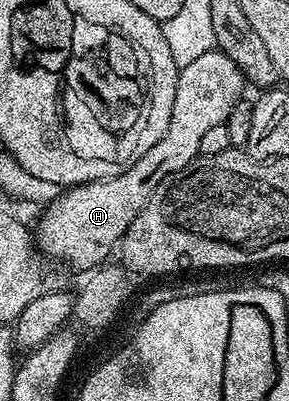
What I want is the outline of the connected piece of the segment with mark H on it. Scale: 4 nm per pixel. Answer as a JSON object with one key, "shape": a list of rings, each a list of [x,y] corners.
{"shape":[[[218,48],[205,52],[205,56],[197,56],[193,64],[185,64],[179,72],[177,92],[173,96],[173,114],[169,120],[169,128],[165,128],[165,136],[161,136],[161,140],[157,140],[157,144],[153,144],[153,148],[149,148],[149,152],[145,152],[145,156],[141,156],[141,160],[137,160],[133,168],[100,182],[66,187],[54,200],[44,205],[39,223],[33,226],[33,237],[40,255],[48,259],[60,258],[65,265],[72,266],[73,269],[79,270],[78,272],[94,270],[104,265],[110,259],[107,257],[118,247],[119,240],[129,228],[129,224],[133,224],[137,212],[141,212],[149,196],[153,196],[157,184],[161,184],[165,176],[185,168],[185,164],[200,157],[199,149],[205,131],[226,123],[229,112],[233,112],[235,105],[244,97],[243,86],[245,87],[245,79],[241,68],[233,64],[233,60],[229,60],[229,56],[225,56]]]}

